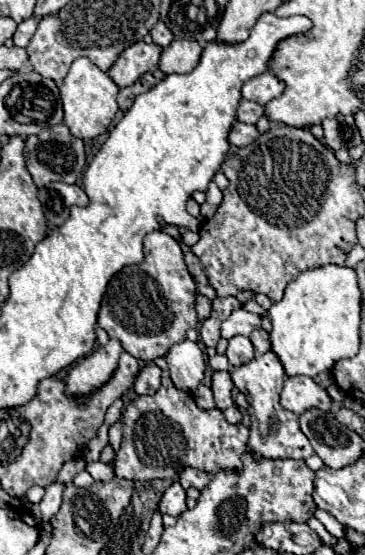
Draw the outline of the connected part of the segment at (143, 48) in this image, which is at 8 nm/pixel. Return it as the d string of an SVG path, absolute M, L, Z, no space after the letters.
M138 41L134 45L126 47L118 55L118 59L110 67L108 75L118 87L128 87L128 85L136 83L144 73L158 69L160 53L162 53L160 45L156 45L156 43L148 45L144 41Z

